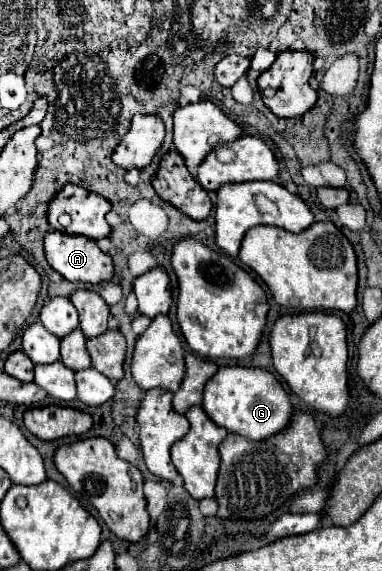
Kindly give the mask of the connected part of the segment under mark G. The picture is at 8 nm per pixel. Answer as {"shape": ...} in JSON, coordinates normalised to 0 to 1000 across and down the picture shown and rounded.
{"shape":[[[573,643],[537,678],[531,716],[573,748],[657,772],[688,772],[746,755],[767,730],[767,709],[736,671],[715,653],[678,643]]]}

